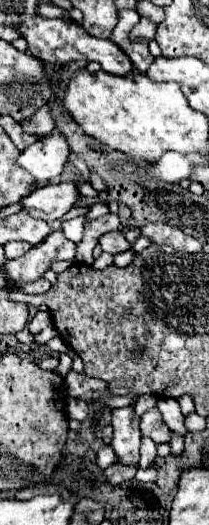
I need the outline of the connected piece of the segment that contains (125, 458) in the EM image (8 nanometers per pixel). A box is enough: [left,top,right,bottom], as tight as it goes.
[110,408,140,466]

